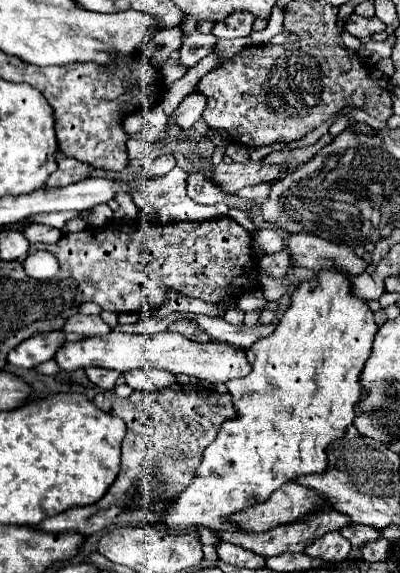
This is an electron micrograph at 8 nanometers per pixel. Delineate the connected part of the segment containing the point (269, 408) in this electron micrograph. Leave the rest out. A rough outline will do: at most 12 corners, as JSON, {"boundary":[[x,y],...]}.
{"boundary":[[343,271],[291,291],[227,383],[193,481],[155,527],[227,515],[323,473],[377,329]]}

